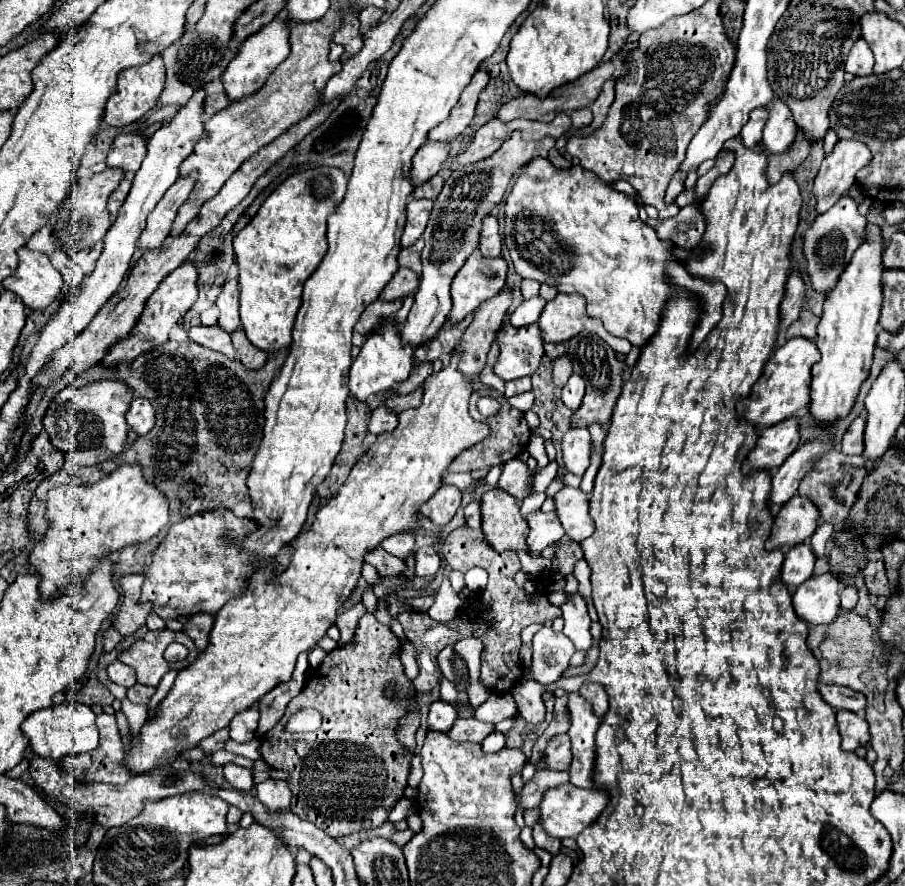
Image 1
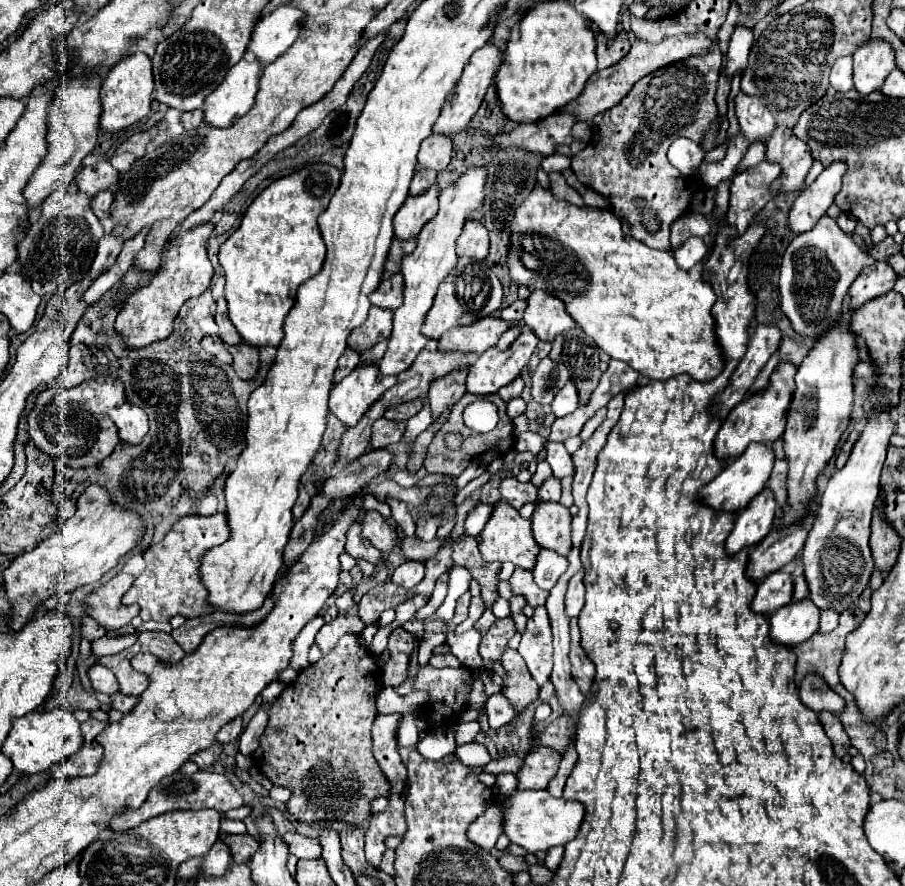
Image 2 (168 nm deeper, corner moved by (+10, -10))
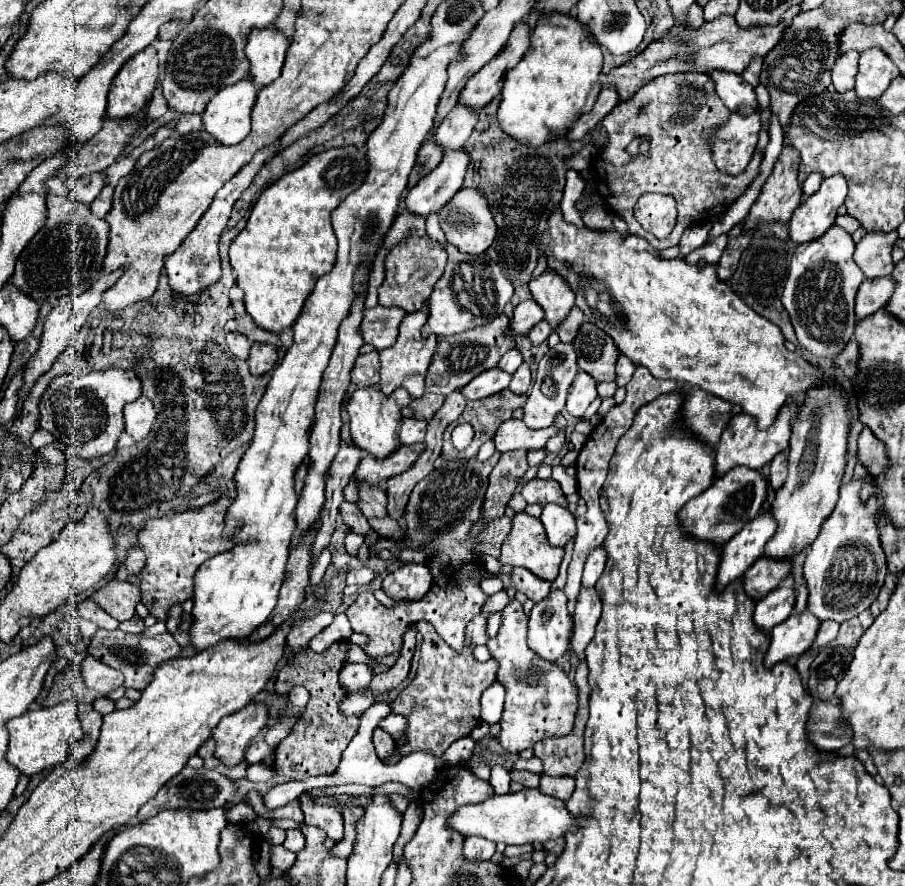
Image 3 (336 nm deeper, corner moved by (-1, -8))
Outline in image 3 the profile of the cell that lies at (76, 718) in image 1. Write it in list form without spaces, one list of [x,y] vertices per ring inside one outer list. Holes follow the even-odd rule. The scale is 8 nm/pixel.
[[[63,701],[53,707],[41,707],[35,711],[27,711],[25,715],[13,717],[7,723],[7,729],[9,729],[9,749],[5,753],[5,759],[11,765],[15,765],[21,773],[25,773],[27,777],[63,763],[69,755],[69,747],[71,747],[69,741],[73,737],[75,741],[81,741],[83,737],[75,701]]]

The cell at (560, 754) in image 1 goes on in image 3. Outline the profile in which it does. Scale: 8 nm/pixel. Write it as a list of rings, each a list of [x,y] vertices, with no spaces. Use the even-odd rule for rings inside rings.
[[[511,771],[511,791],[521,791],[525,787],[539,787],[541,773],[531,771]]]

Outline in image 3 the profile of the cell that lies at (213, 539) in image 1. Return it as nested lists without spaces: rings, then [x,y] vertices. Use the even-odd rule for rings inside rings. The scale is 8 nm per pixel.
[[[221,497],[215,505],[205,505],[199,509],[189,509],[177,513],[173,519],[149,519],[139,533],[139,545],[145,551],[147,565],[137,577],[129,577],[141,589],[141,601],[149,613],[157,619],[161,629],[167,631],[165,621],[169,607],[183,603],[193,597],[193,577],[197,569],[213,555],[231,549],[233,543],[223,537],[227,507],[231,505],[229,497]]]

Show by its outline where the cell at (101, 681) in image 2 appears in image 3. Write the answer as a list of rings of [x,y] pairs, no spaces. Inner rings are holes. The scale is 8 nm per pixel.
[[[91,655],[81,663],[81,675],[83,675],[85,685],[97,691],[99,695],[107,695],[123,685],[123,677],[121,673],[117,673],[117,669],[97,661]]]

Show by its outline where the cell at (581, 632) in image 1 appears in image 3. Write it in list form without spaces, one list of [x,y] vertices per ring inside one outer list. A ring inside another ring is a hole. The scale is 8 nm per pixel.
[[[595,549],[595,551],[587,557],[585,571],[583,571],[583,587],[585,587],[585,589],[595,587],[597,579],[599,579],[601,573],[603,573],[605,559],[607,559],[607,557],[605,557],[605,549]]]

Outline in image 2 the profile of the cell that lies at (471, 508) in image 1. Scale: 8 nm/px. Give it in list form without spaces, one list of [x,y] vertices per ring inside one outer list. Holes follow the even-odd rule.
[[[482,503],[482,505],[478,505],[476,509],[470,511],[470,515],[466,517],[466,531],[468,531],[468,535],[474,537],[474,535],[478,535],[482,531],[482,527],[486,525],[486,521],[492,515],[492,509],[494,509],[492,503]]]

